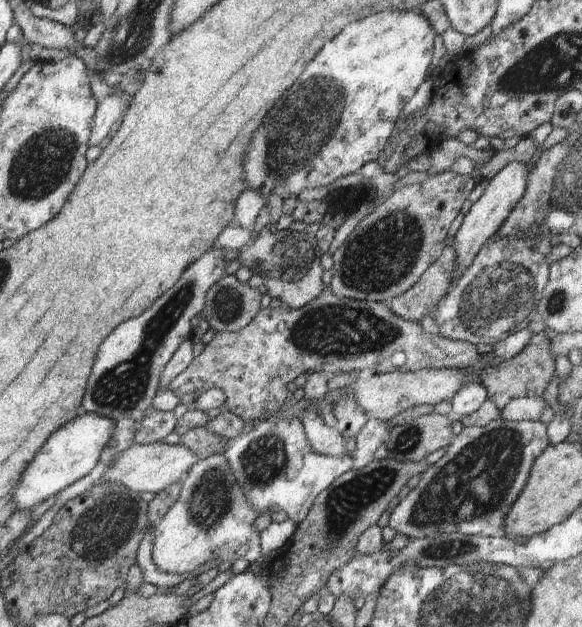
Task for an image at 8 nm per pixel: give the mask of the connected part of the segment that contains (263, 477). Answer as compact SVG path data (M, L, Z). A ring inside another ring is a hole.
M273 415L256 422L249 432L243 431L228 444L224 456L251 508L257 515L281 510L296 525L307 518L319 493L353 468L350 454L335 458L316 453L297 418L279 420Z

